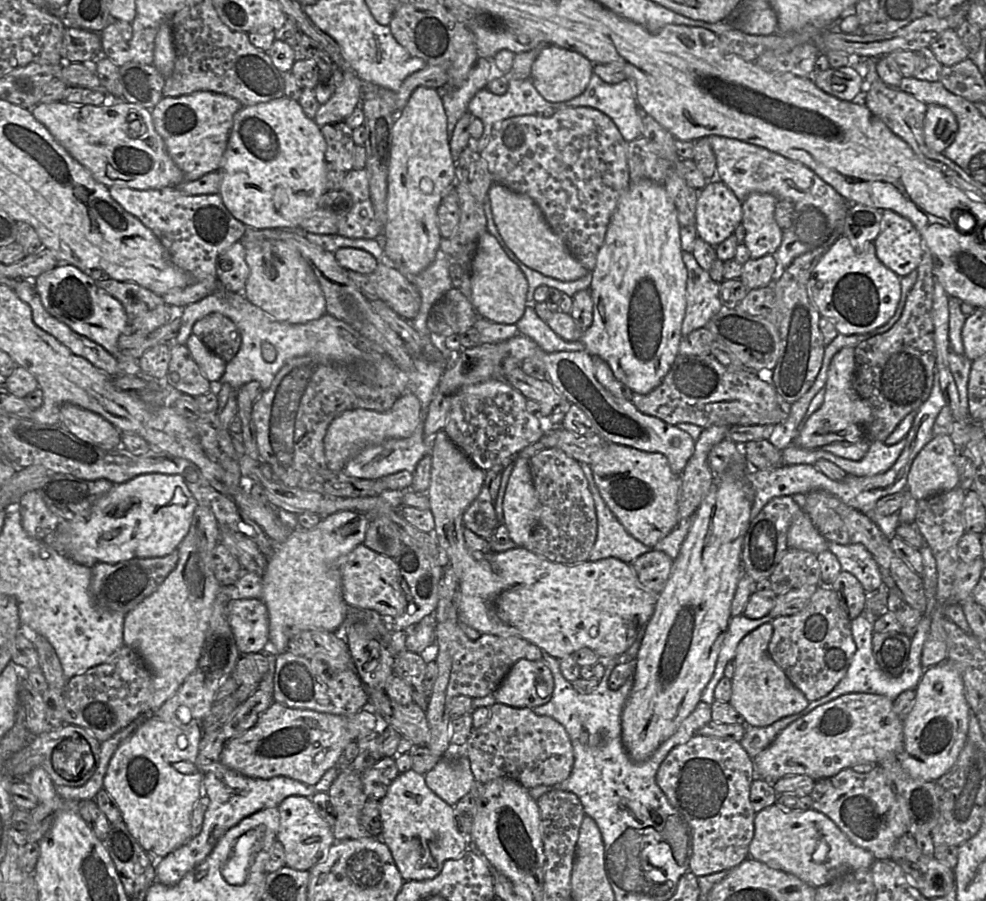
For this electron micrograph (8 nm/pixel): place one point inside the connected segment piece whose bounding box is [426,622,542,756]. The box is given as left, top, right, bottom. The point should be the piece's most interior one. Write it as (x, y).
(476, 668)

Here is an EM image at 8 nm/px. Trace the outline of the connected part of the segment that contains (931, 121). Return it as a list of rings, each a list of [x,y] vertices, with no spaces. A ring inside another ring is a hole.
[[[929,104],[924,120],[924,139],[927,147],[943,153],[955,140],[958,122],[947,107]]]

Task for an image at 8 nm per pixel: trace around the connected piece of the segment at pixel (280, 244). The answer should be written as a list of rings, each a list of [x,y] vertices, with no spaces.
[[[259,240],[245,247],[249,268],[243,295],[271,318],[289,324],[304,324],[326,314],[326,301],[317,277],[300,252],[281,240]]]

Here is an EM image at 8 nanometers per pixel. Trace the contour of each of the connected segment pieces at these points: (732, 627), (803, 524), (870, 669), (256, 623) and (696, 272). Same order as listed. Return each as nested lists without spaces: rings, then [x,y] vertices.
[[[743,613],[741,615],[731,617],[721,649],[719,651],[713,676],[701,695],[702,702],[711,705],[715,700],[714,690],[716,685],[721,678],[724,677],[724,669],[726,664],[734,659],[737,646],[742,638],[762,624],[771,622],[772,620],[773,619],[769,615],[758,619],[749,619],[744,616]]]
[[[804,509],[788,530],[787,544],[789,548],[805,550],[815,555],[828,549],[828,541],[814,526]]]
[[[860,614],[857,618],[851,620],[851,632],[856,644],[856,652],[854,653],[846,675],[829,694],[818,700],[809,702],[808,709],[803,712],[801,711],[800,716],[794,719],[794,721],[807,715],[816,707],[836,699],[840,695],[848,693],[870,693],[875,695],[883,695],[894,701],[903,691],[916,689],[925,671],[921,664],[921,655],[924,643],[929,633],[929,629],[930,618],[929,616],[923,616],[920,623],[918,624],[916,634],[911,638],[911,648],[907,666],[900,676],[890,677],[886,675],[880,668],[872,651],[872,638],[874,634],[873,624],[866,619],[865,614]]]
[[[231,599],[227,619],[241,655],[264,651],[269,640],[269,614],[261,599]]]
[[[682,251],[682,259],[688,272],[686,311],[681,327],[682,336],[686,336],[696,329],[704,328],[722,309],[722,304],[719,300],[720,284],[701,268],[693,253]]]

